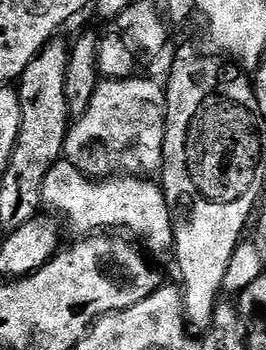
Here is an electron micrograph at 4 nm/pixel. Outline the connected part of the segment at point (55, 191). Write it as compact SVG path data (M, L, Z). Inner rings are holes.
M61 161L52 166L50 173L46 173L46 181L42 181L40 201L49 212L59 216L66 227L68 222L69 229L76 237L104 233L107 232L107 227L121 227L122 230L137 235L141 239L139 242L149 252L152 250L156 255L164 255L173 250L172 211L163 190L157 184L155 187L147 178L121 174L119 177L97 181L84 175L74 164Z

